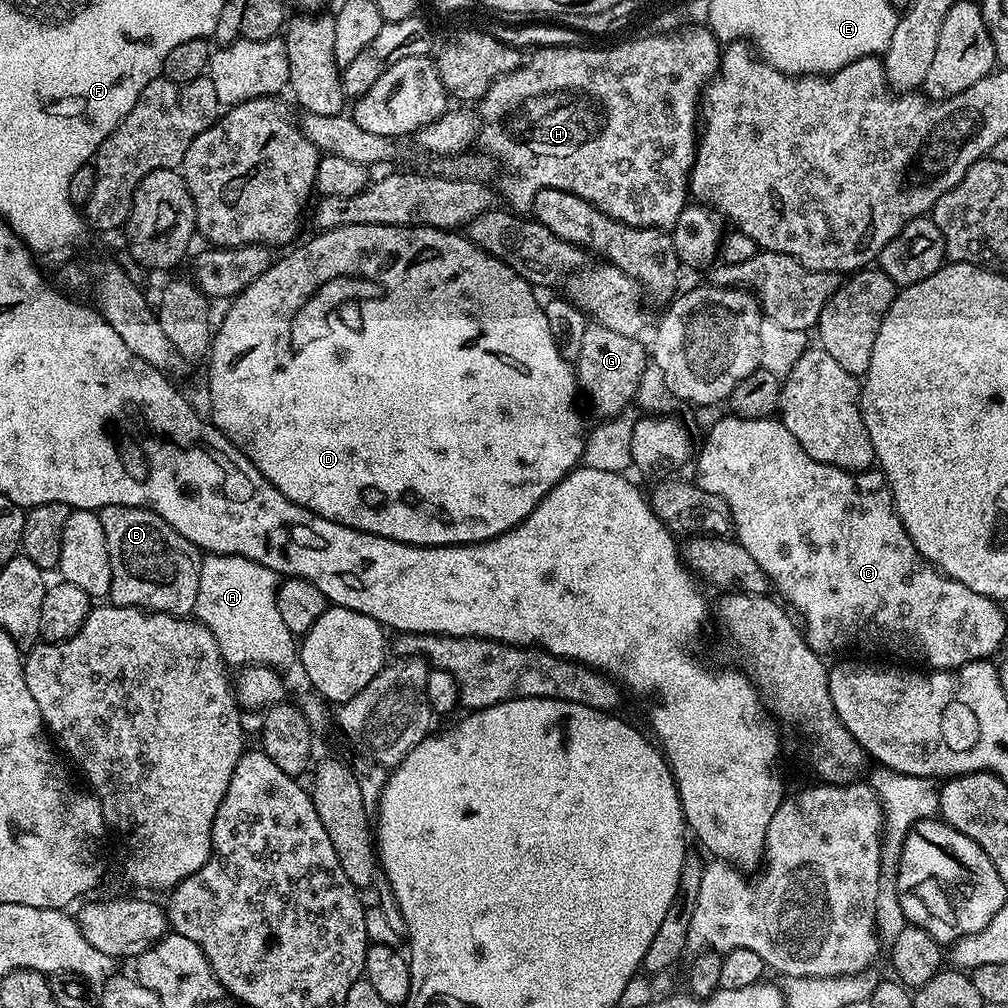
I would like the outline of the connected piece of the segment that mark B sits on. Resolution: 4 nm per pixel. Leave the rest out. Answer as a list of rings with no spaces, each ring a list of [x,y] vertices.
[[[106,506],[99,509],[98,515],[102,530],[106,530],[106,550],[110,554],[107,599],[118,606],[191,617],[198,598],[201,549],[148,508]]]

